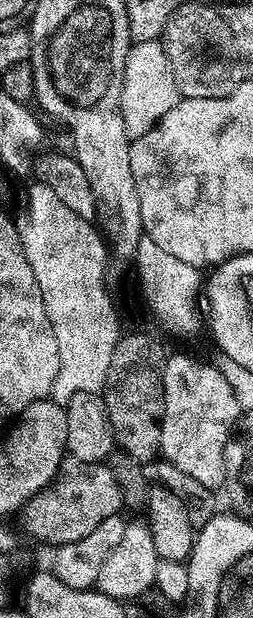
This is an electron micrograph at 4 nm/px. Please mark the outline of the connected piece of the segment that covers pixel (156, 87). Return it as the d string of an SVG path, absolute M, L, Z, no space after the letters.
M160 39L134 43L129 50L123 74L123 94L121 95L121 113L123 126L131 138L142 136L161 120L167 110L177 104L179 93L177 83L171 74L171 66L167 62L164 43Z

